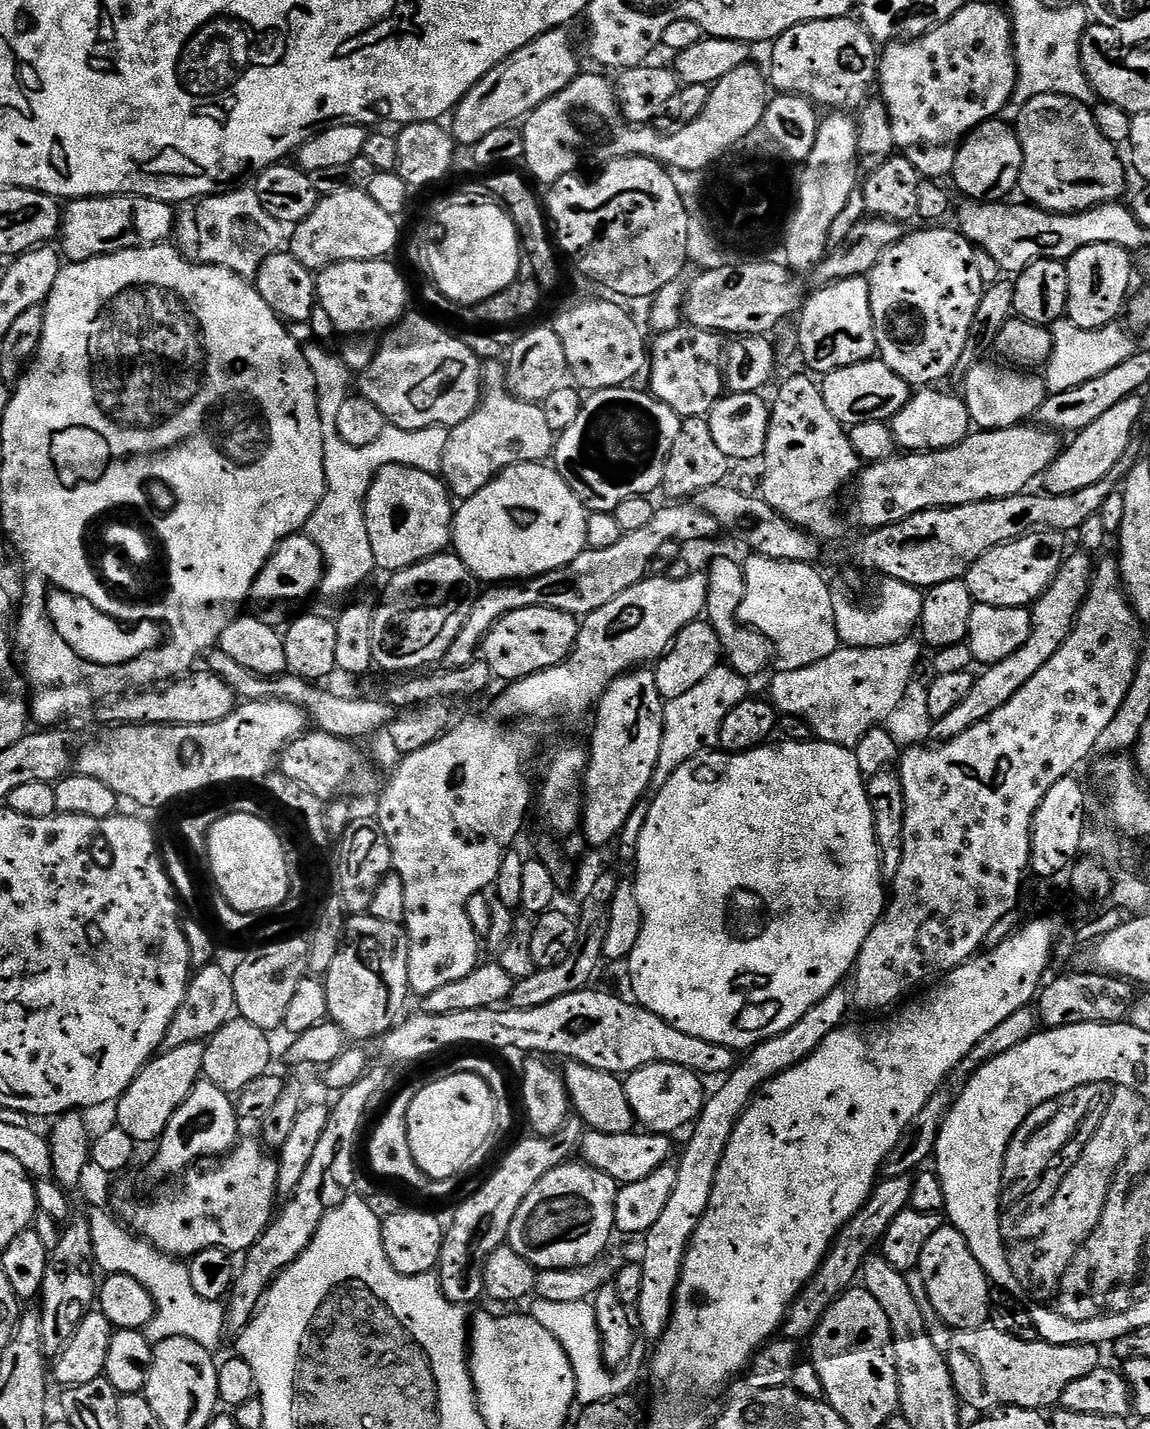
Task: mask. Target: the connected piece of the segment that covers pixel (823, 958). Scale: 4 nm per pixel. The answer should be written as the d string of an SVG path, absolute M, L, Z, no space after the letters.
M813 738L806 742L769 742L749 752L704 751L678 766L660 792L651 797L646 822L636 843L636 901L642 914L638 942L628 955L628 976L632 980L635 1003L658 1014L682 1034L706 1038L733 1050L751 1050L756 1045L790 1030L814 1002L822 1002L830 990L840 988L855 969L856 959L874 926L884 915L886 881L880 874L880 851L874 838L874 814L870 810L866 778L858 770L855 751L842 745Z

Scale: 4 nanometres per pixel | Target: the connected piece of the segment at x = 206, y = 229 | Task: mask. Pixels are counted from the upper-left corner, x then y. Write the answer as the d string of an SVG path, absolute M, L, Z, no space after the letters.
M233 189L216 196L203 197L195 207L199 235L199 261L238 272L243 280L255 281L262 262L281 251L284 226L269 216L255 189Z

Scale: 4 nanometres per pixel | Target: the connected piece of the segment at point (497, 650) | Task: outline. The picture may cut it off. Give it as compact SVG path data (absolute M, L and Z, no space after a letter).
M527 608L514 610L499 620L486 634L482 645L482 658L490 666L497 681L511 682L521 680L535 672L558 666L572 653L580 633L577 617L562 610Z

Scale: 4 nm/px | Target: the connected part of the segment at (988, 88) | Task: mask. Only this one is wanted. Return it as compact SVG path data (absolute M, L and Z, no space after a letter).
M965 2L954 15L946 22L942 22L936 28L931 28L925 36L917 40L901 40L893 42L883 49L878 60L878 96L884 101L886 110L890 116L890 126L894 130L894 142L897 149L909 160L924 178L948 178L951 177L956 161L956 149L964 143L965 136L973 132L980 124L988 120L995 120L1001 115L1000 111L1014 100L1016 91L1016 52L1012 48L1012 18L1003 7L996 4L972 4Z

